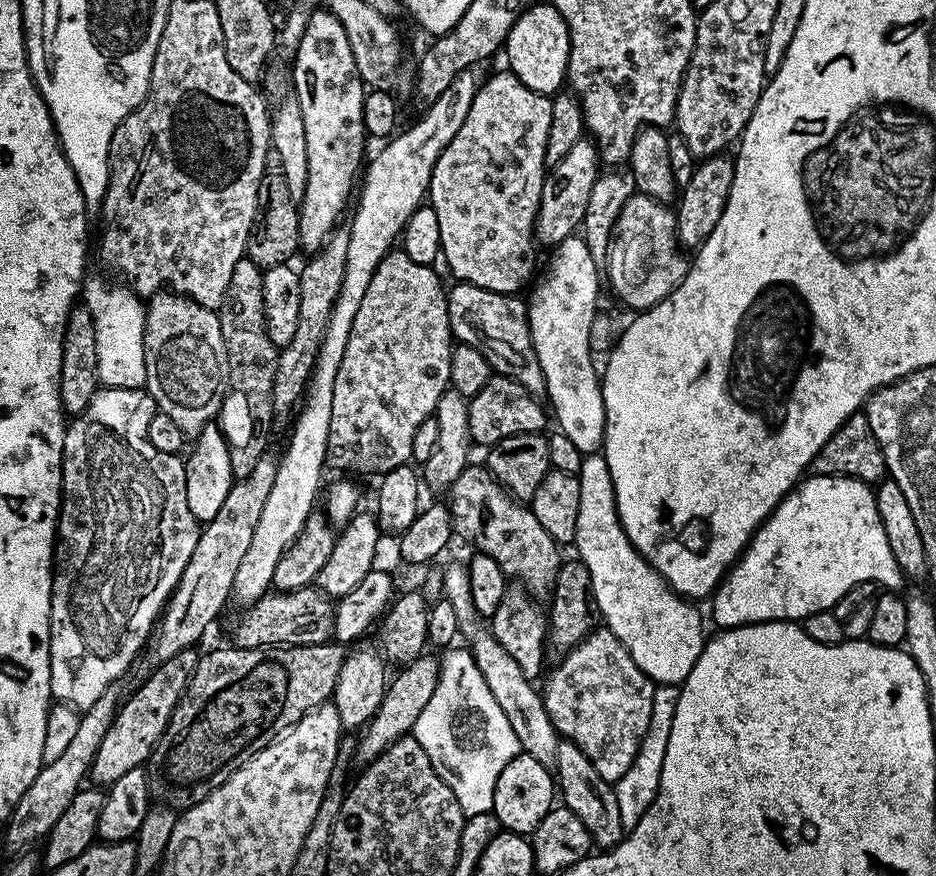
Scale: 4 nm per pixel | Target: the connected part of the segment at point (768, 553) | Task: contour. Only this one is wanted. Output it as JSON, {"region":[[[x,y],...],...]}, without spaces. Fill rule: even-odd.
{"region":[[[812,474],[801,479],[776,505],[756,529],[739,560],[725,572],[710,597],[712,620],[720,630],[740,628],[743,624],[765,624],[767,620],[803,622],[810,614],[829,611],[852,587],[868,581],[888,590],[900,590],[906,584],[906,577],[890,550],[890,542],[886,542],[875,491],[863,480],[849,476]]]}

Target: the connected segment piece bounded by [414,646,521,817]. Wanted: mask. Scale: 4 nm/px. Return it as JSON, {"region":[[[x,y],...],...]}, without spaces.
{"region":[[[452,646],[439,657],[438,690],[426,702],[426,710],[418,717],[414,729],[416,740],[426,750],[436,773],[450,786],[465,817],[486,814],[494,806],[494,786],[498,774],[506,770],[506,762],[520,755],[520,743],[502,714],[502,706],[494,702],[482,670],[474,662],[467,647]]]}

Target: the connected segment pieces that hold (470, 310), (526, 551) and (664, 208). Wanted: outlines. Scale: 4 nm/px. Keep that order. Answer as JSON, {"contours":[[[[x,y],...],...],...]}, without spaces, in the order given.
{"contours":[[[[456,282],[453,285],[453,288],[451,285],[447,289],[448,317],[453,337],[459,343],[482,350],[482,354],[486,354],[490,362],[493,373],[512,376],[518,382],[522,382],[526,390],[534,394],[543,393],[546,381],[538,354],[534,350],[525,301],[519,300],[521,297],[516,294],[491,292],[473,284]]],[[[470,466],[458,474],[446,492],[446,503],[452,511],[452,526],[457,537],[465,536],[476,543],[477,553],[494,558],[505,577],[526,586],[533,597],[547,597],[562,563],[561,549],[546,534],[542,522],[534,518],[531,507],[515,500],[487,467]]],[[[639,194],[630,197],[626,206],[622,206],[622,214],[616,223],[612,246],[608,251],[606,278],[612,282],[617,298],[628,308],[647,310],[654,307],[671,295],[688,274],[690,260],[689,257],[683,256],[685,253],[676,234],[676,214],[671,207],[668,207],[667,203]]]]}

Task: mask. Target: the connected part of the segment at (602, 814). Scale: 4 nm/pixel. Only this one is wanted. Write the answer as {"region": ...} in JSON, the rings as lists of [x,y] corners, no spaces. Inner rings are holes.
{"region":[[[561,739],[558,746],[554,784],[559,795],[560,792],[564,795],[563,807],[578,814],[578,822],[582,822],[582,826],[586,826],[592,843],[597,849],[614,848],[624,839],[626,831],[623,828],[621,811],[618,810],[615,787],[608,784],[606,778],[602,778],[602,774],[598,774],[598,770],[594,770],[594,762],[590,762],[590,758],[586,758],[586,754],[582,754],[582,750],[578,750],[578,746],[574,746],[574,742],[566,739]]]}

